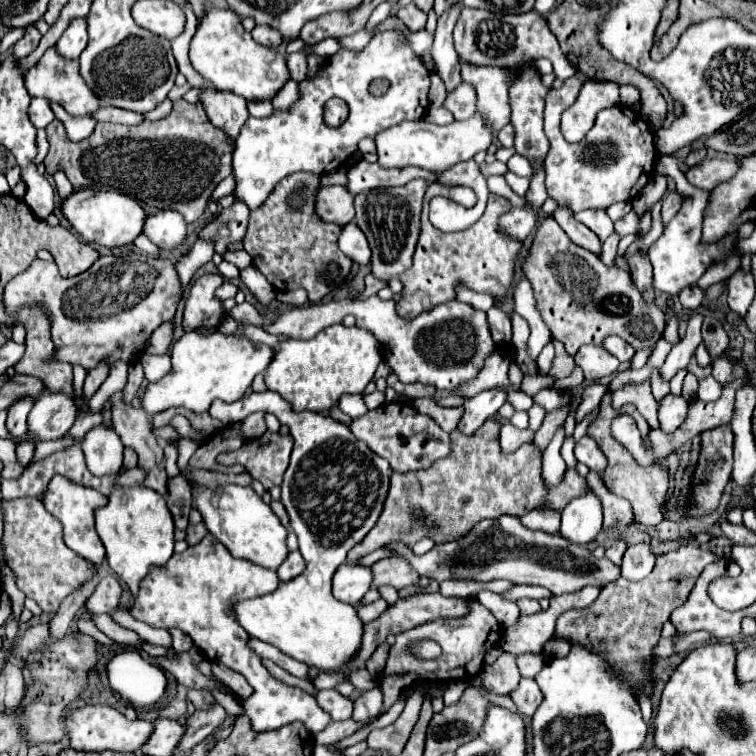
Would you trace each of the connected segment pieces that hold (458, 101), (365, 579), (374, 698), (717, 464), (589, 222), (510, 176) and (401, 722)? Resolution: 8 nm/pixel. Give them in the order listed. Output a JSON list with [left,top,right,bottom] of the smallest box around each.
[[443,83,477,121],[333,563,371,605],[353,687,381,721],[691,425,733,517],[575,211,613,241],[505,171,529,195],[367,685,423,755]]

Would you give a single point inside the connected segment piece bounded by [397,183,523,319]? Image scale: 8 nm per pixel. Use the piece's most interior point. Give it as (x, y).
(480, 257)

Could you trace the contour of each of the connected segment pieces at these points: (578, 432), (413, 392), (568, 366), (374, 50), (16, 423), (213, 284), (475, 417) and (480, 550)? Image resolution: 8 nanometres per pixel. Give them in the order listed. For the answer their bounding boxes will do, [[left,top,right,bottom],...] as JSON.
[[573,405,601,443],[387,373,435,399],[549,341,575,377],[233,31,431,209],[7,399,33,437],[183,275,223,331],[457,389,505,435],[391,515,621,595]]

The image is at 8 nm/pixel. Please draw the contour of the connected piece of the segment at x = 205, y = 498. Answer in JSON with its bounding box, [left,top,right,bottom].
[189,481,287,571]

